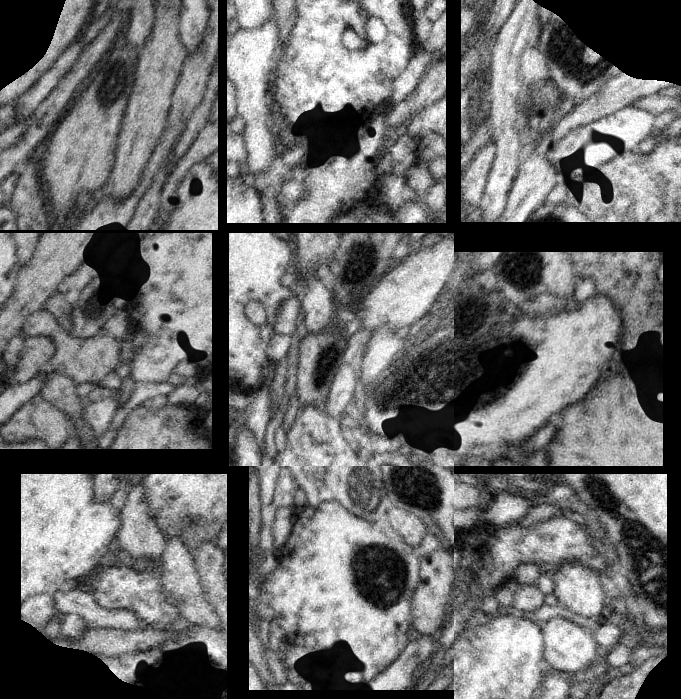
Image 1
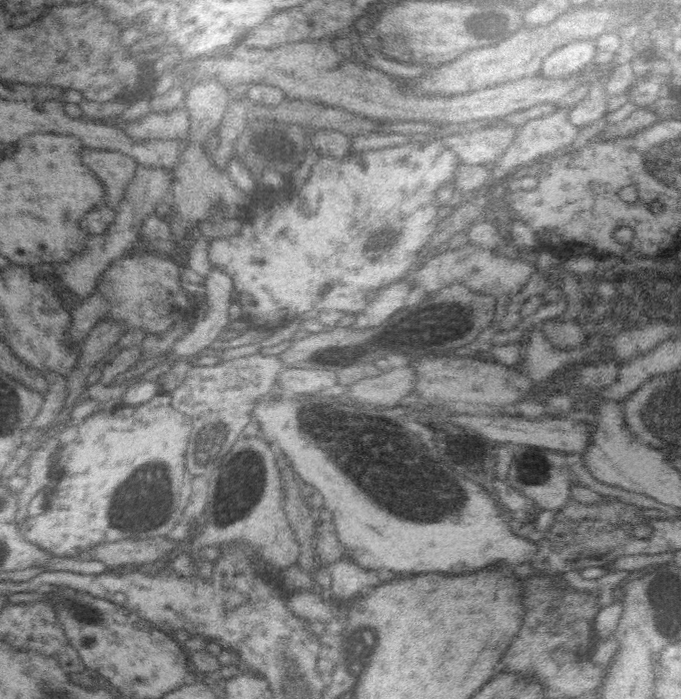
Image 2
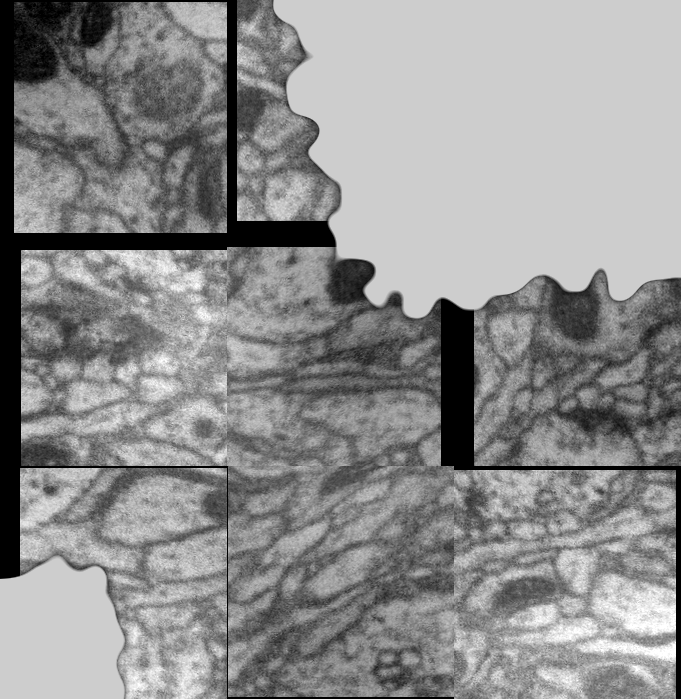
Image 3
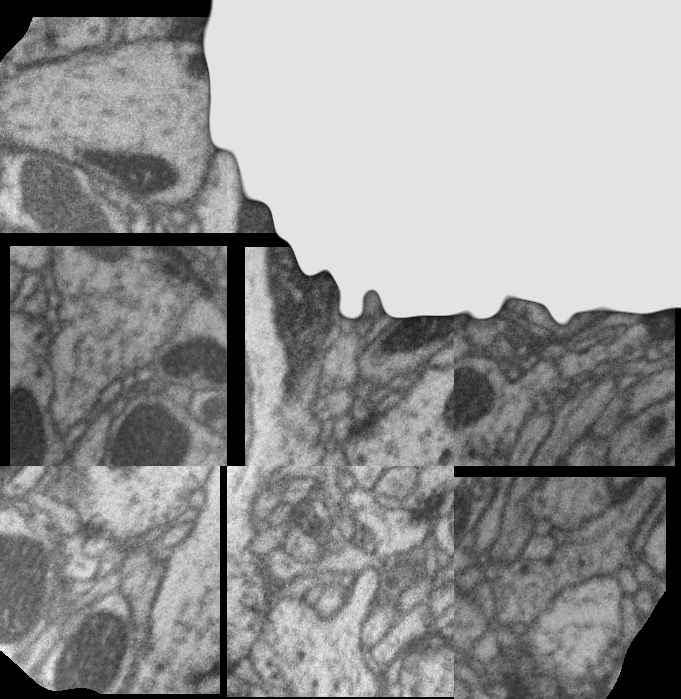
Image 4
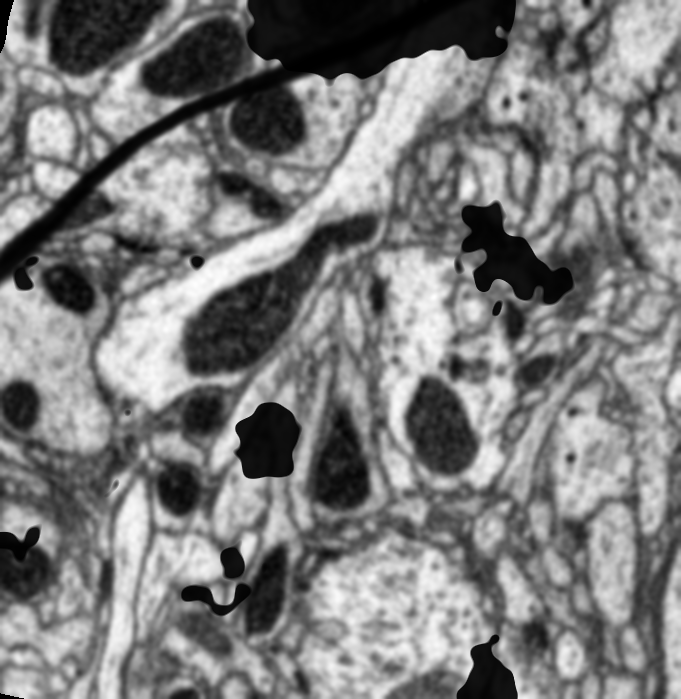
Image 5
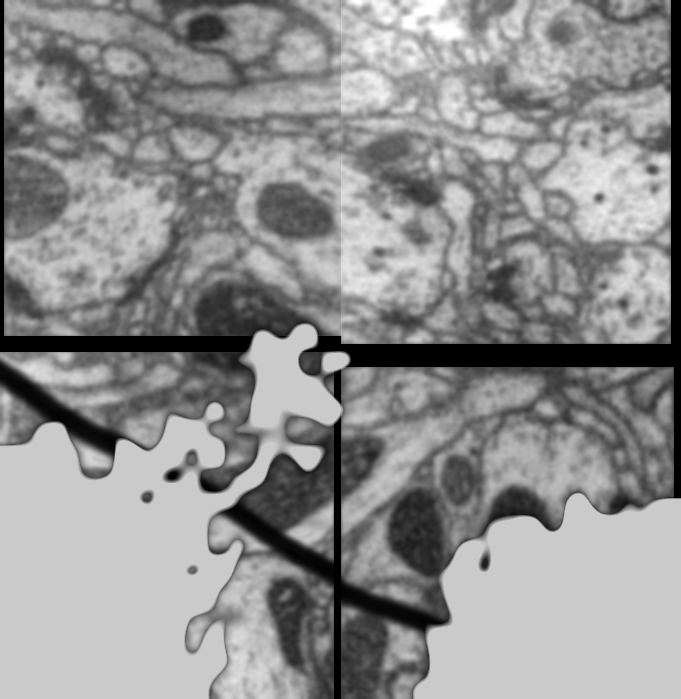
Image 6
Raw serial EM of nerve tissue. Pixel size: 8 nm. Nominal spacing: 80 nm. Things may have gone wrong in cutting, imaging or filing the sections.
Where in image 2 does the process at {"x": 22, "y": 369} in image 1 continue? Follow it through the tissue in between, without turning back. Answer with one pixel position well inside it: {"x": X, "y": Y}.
{"x": 155, "y": 127}

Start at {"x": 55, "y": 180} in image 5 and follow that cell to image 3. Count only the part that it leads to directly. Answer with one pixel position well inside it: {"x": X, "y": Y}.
{"x": 286, "y": 193}

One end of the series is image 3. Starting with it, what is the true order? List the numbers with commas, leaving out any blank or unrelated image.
3, 1, 2, 6, 4, 5

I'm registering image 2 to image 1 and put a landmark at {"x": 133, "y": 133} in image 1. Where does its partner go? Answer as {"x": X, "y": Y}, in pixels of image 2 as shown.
{"x": 445, "y": 72}

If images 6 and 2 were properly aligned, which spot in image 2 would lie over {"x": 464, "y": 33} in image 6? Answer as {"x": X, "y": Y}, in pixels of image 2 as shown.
{"x": 198, "y": 17}

